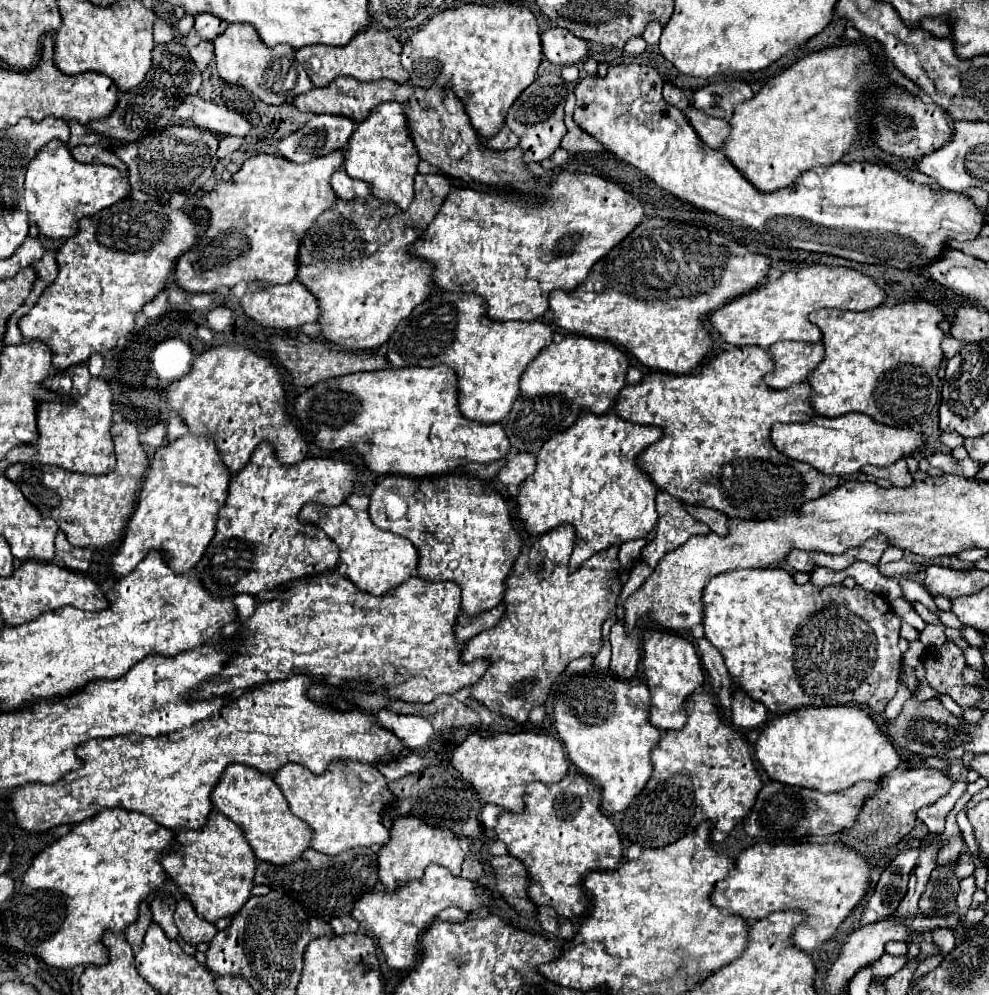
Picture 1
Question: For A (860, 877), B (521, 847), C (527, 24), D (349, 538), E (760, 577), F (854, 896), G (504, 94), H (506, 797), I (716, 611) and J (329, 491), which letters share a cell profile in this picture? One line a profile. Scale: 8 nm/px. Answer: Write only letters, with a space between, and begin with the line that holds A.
A F
B
C G
D
E I
H
J

